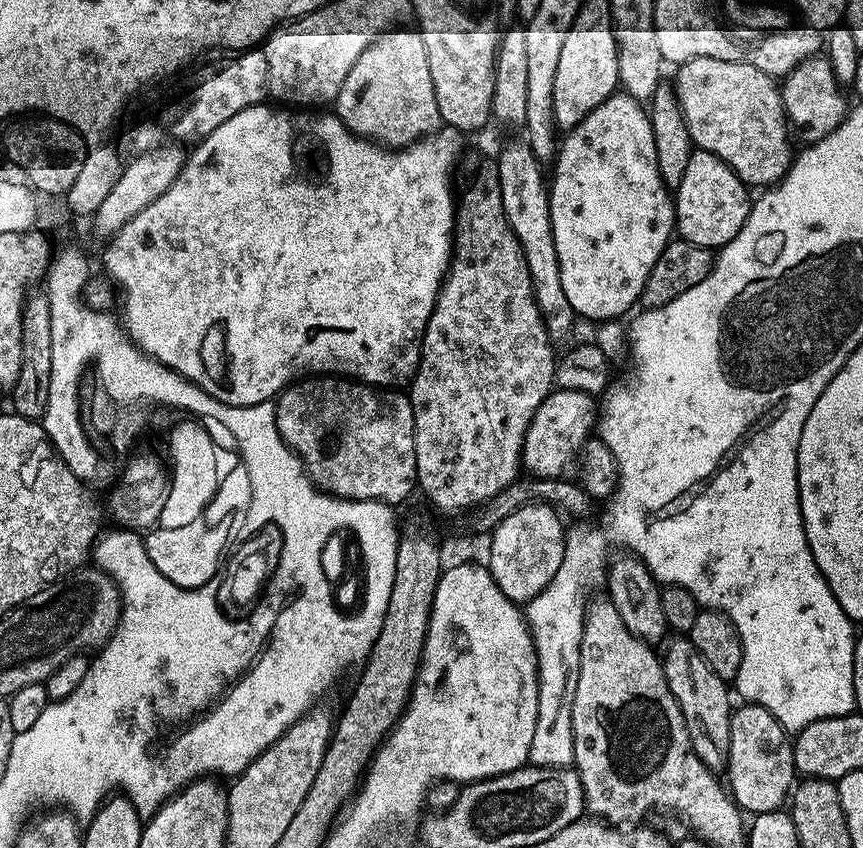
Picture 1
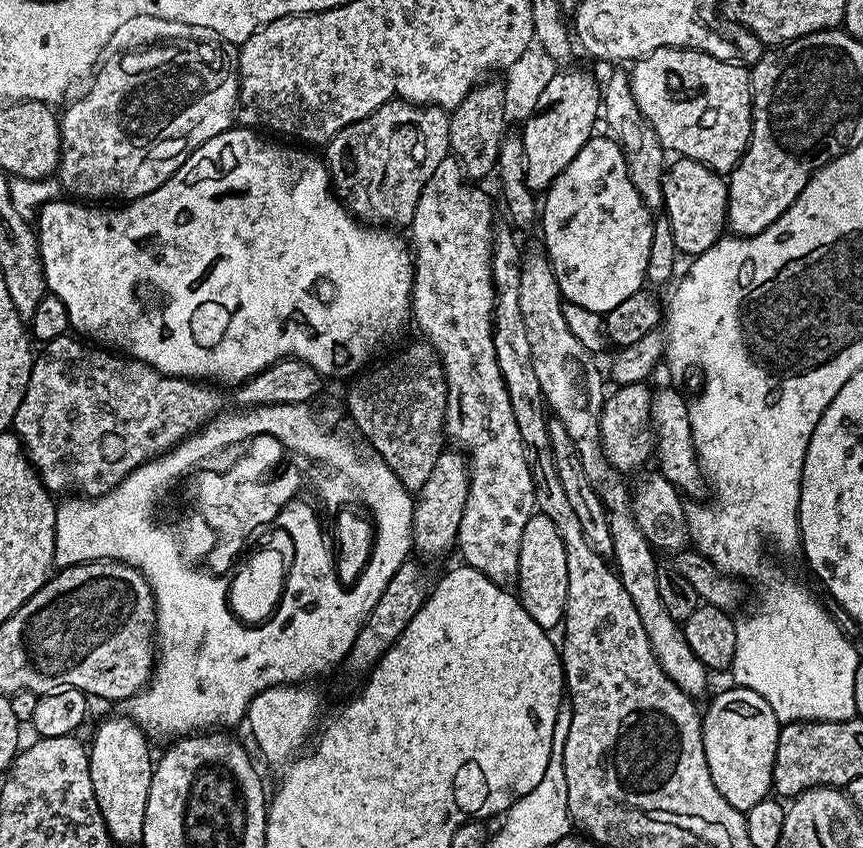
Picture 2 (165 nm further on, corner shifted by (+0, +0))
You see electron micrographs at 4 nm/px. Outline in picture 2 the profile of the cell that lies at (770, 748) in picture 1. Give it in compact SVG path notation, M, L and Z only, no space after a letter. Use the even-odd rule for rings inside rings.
M731 687L718 693L709 702L708 709L703 709L702 746L718 794L722 794L730 806L747 814L758 802L769 799L773 791L774 754L782 725L762 694L754 694L749 688Z

